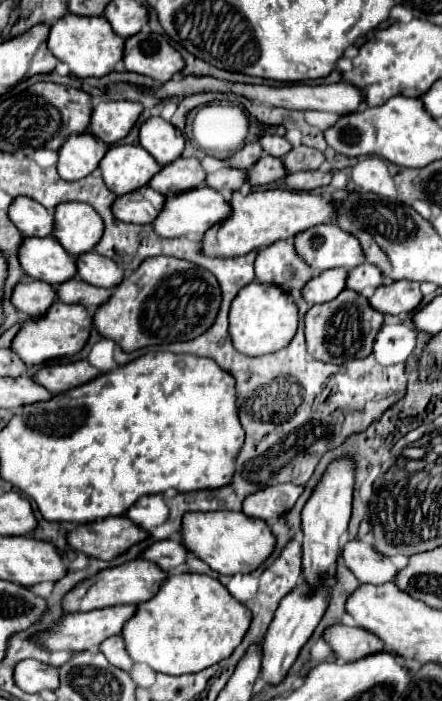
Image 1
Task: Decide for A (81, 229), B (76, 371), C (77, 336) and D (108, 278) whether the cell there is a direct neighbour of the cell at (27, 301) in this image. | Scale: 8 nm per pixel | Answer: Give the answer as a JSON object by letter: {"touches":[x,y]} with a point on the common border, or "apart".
{"A":"apart","B":"apart","C":{"touches":[45,311]},"D":"apart"}

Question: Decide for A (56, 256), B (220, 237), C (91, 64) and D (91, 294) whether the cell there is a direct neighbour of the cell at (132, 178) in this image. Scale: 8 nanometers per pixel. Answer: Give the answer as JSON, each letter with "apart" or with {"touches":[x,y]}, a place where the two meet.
{"A":"apart","B":"apart","C":"apart","D":"apart"}

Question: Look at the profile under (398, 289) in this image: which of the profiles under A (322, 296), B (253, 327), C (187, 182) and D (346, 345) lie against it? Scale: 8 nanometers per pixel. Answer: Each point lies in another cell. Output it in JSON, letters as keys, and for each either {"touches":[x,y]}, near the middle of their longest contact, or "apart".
{"A":"apart","B":"apart","C":"apart","D":{"touches":[373,306]}}

